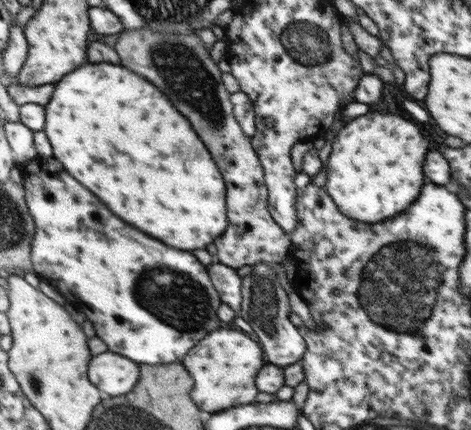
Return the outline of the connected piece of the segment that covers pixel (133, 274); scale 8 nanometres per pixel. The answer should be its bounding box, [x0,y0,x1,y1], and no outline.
[23,167,220,363]

